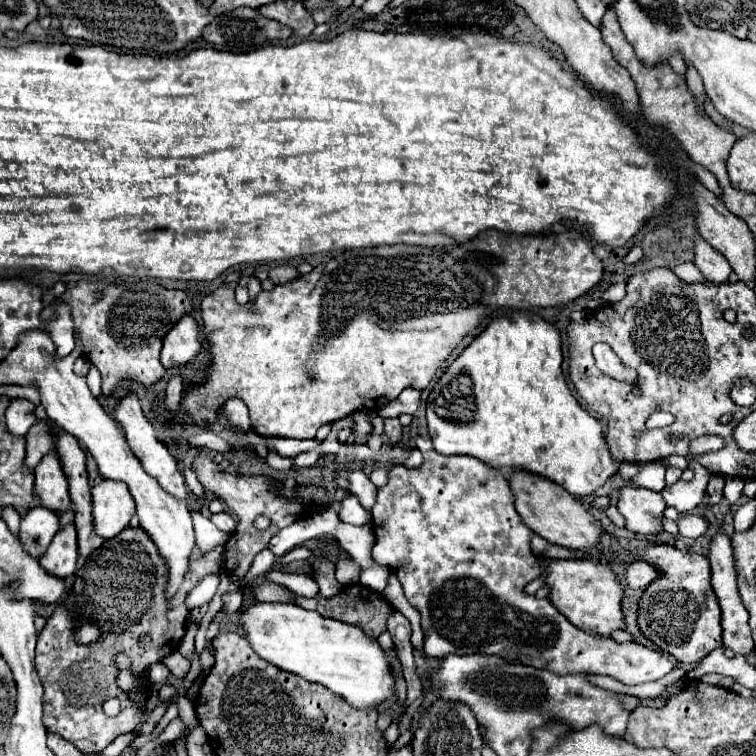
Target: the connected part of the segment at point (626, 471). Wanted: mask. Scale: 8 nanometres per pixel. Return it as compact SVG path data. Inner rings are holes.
M620 463L620 477L622 479L626 479L626 481L630 481L636 473L640 473L644 467L646 467L648 463Z

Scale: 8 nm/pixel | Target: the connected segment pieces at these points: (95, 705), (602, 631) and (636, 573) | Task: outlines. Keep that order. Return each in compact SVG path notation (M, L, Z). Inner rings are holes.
M126 527L122 533L118 533L112 539L106 539L90 557L84 559L84 563L74 573L74 585L64 601L64 605L58 605L54 613L48 617L46 627L38 635L36 645L36 673L44 681L44 725L48 731L64 737L66 741L74 743L82 753L98 753L104 747L108 747L118 735L136 731L138 725L146 721L146 701L132 701L130 693L120 689L116 683L118 677L118 665L116 655L124 653L130 657L130 673L134 677L144 679L148 675L150 665L160 663L164 657L168 657L172 651L178 649L180 639L186 633L186 613L184 597L186 593L208 573L222 571L224 565L224 547L216 547L208 555L202 555L198 549L194 549L194 557L190 561L190 569L186 573L186 581L182 583L182 589L178 591L176 603L166 609L166 601L162 601L162 589L166 589L166 569L162 569L162 561L158 561L158 551L154 549L154 543L150 543L150 537L142 533L142 529ZM86 617L92 621L92 625L100 627L100 639L88 645L82 645L76 641L76 625L78 619ZM110 697L120 699L120 715L108 717L102 711L102 703Z
M548 559L544 561L542 569L544 585L550 589L548 601L578 629L584 629L592 635L610 635L614 629L624 629L620 613L624 591L608 565L602 565L594 559Z
M634 561L632 565L626 567L626 585L632 589L644 589L650 581L656 577L656 569L650 563L644 561Z

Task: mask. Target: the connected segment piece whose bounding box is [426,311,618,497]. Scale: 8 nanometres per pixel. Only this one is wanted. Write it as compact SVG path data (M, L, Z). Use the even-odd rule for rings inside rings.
M514 311L510 315L500 315L500 317L492 319L488 323L488 327L478 337L474 337L474 341L458 355L458 359L454 359L448 365L448 369L440 375L438 383L430 391L430 397L426 401L426 419L428 419L430 439L432 439L434 449L438 453L444 453L444 455L466 453L466 455L474 455L474 457L478 457L482 461L488 461L490 467L498 467L498 469L500 467L518 467L518 469L524 469L524 471L532 471L536 475L548 477L550 481L556 481L568 493L578 495L578 497L594 493L600 485L604 485L604 481L610 475L614 475L618 471L618 463L610 457L608 445L604 441L602 425L588 411L584 411L580 407L580 403L576 401L576 397L568 389L568 383L566 383L564 373L562 373L562 337L560 337L560 331L552 323L548 323L546 319L542 319L540 315L534 315L534 313L528 313L528 311Z

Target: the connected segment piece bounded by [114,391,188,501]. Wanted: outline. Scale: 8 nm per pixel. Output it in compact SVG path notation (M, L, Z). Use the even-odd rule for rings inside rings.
M134 391L126 393L126 397L122 397L118 401L118 405L114 407L114 419L122 425L124 429L124 435L126 435L126 441L128 441L128 447L132 449L132 453L138 457L138 461L142 463L142 467L146 469L148 475L152 475L164 491L168 491L172 497L180 499L180 501L188 501L188 487L186 487L186 481L184 477L180 475L178 471L178 463L176 459L172 457L172 453L168 451L166 443L158 441L156 435L154 435L154 427L152 423L144 417L142 409L140 409L140 403L138 403L138 395Z

